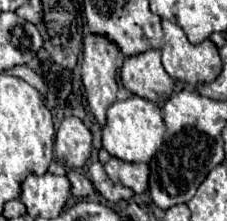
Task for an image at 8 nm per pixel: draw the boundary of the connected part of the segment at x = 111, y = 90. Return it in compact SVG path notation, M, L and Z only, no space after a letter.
M95 33L85 35L81 73L83 73L83 85L85 85L85 93L87 93L89 111L95 115L99 125L105 123L105 111L113 101L125 100L131 96L119 79L119 69L123 65L123 59L125 59L125 55L117 47L117 43L113 43L109 37L95 35Z

